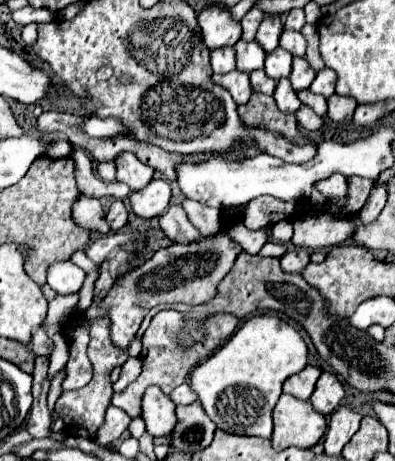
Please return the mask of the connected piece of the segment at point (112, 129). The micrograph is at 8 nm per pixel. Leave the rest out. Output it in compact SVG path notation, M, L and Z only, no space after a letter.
M90 116L84 126L86 126L86 132L92 134L92 138L110 138L110 136L118 136L118 134L128 132L128 128L124 128L122 124L118 124L116 118L100 120L96 116Z

